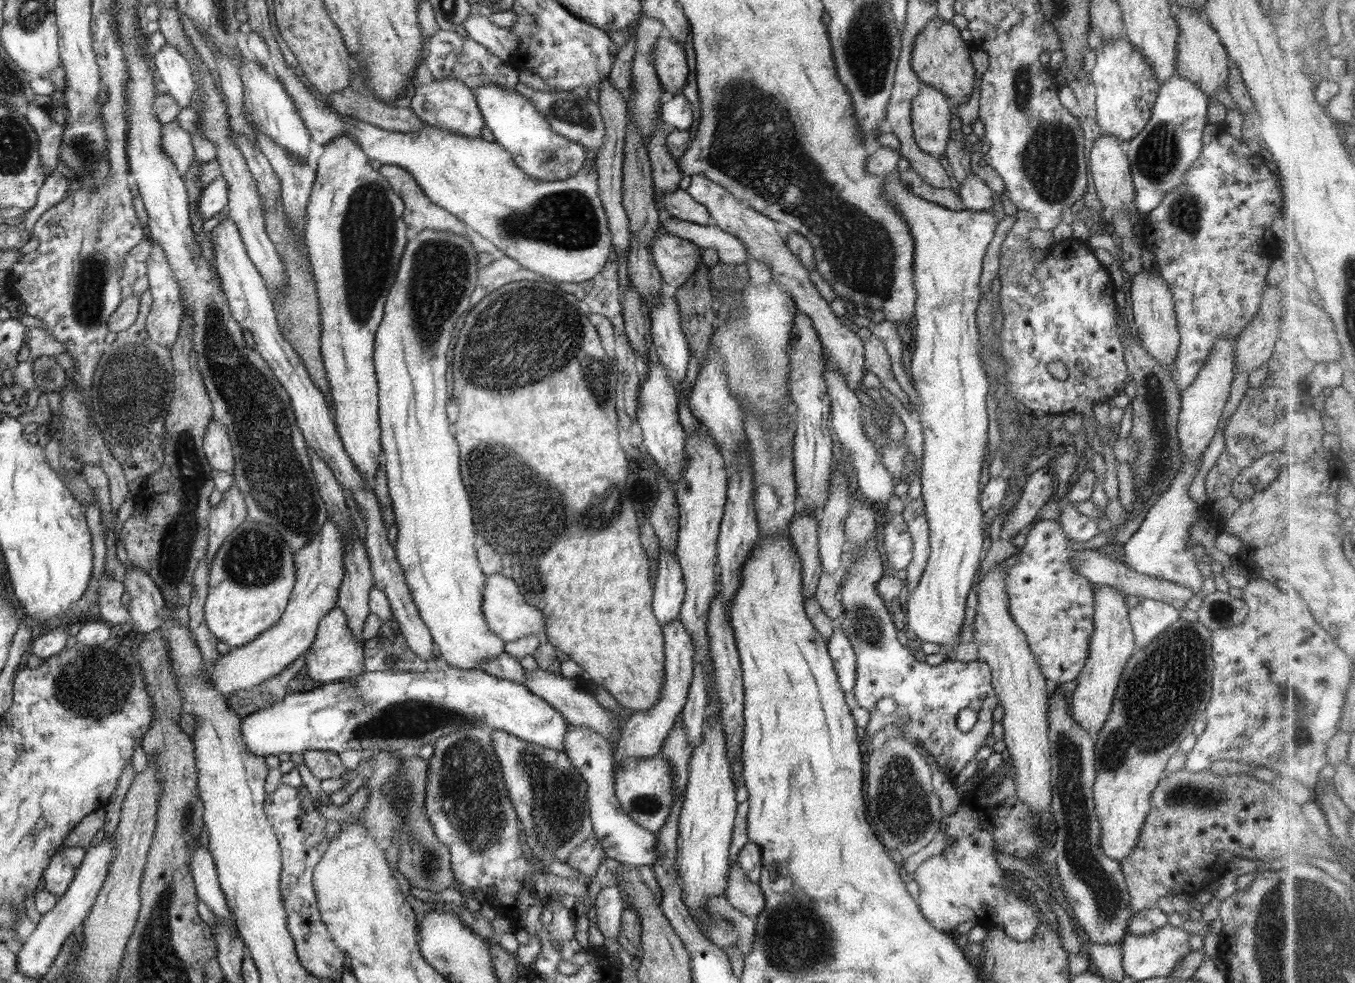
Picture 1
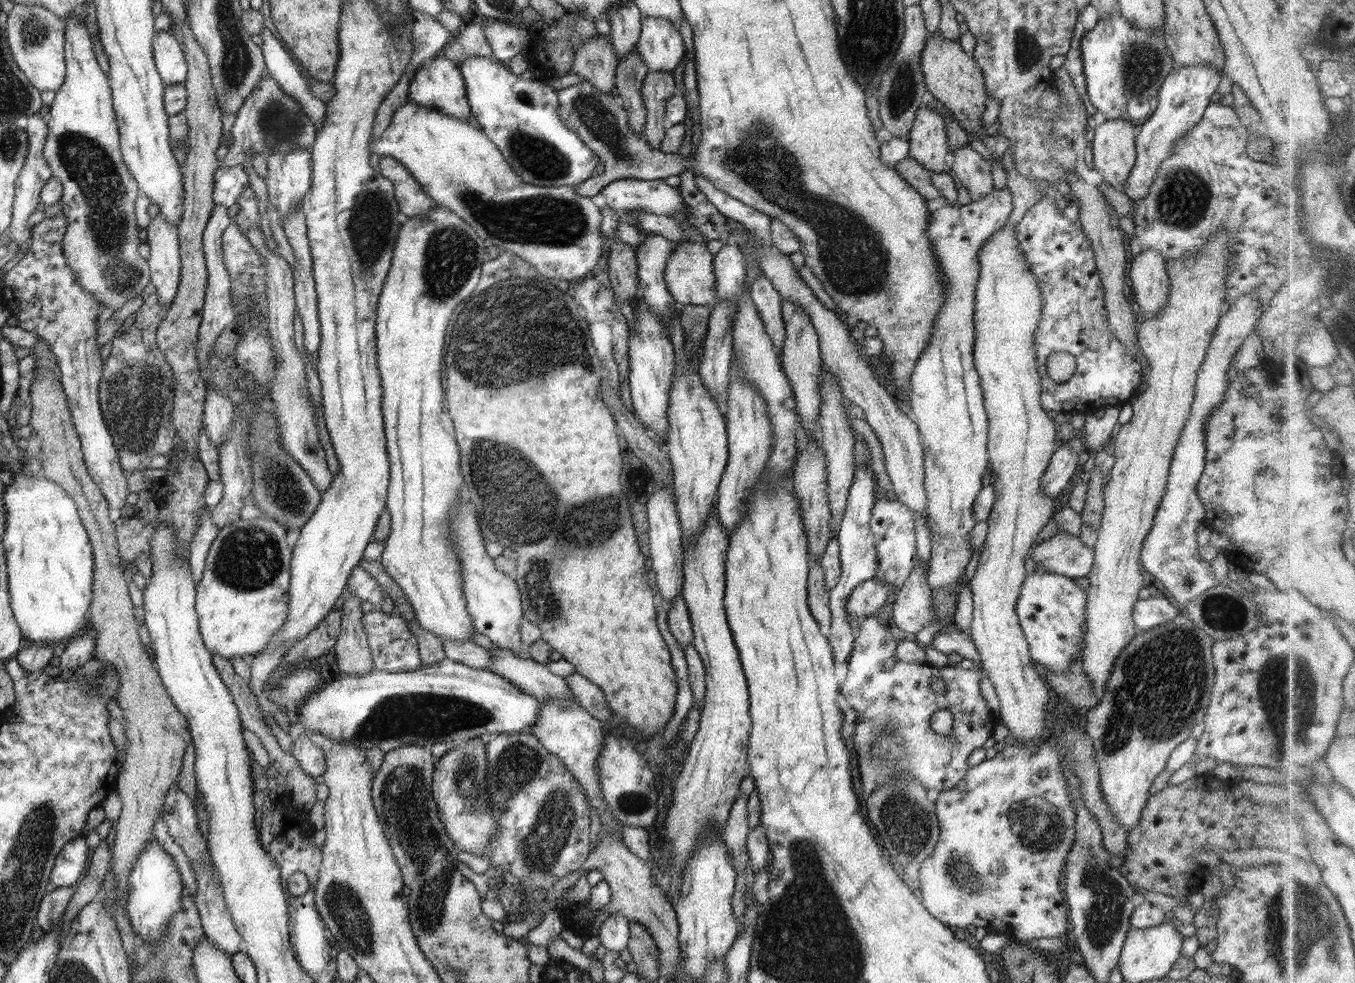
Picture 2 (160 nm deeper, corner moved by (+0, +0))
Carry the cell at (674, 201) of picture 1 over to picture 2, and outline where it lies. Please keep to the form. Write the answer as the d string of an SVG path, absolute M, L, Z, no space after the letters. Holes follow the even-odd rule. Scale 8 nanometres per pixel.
M664 179L615 180L601 188L601 194L606 200L606 208L617 213L637 209L658 216L678 212L682 219L686 218L687 208L680 191L668 185Z

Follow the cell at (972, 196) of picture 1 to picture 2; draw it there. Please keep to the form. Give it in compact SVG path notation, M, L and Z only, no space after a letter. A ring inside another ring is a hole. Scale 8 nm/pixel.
M970 144L951 150L954 162L952 172L956 178L969 190L970 194L978 192L986 196L994 190L992 185L991 165L970 147Z

